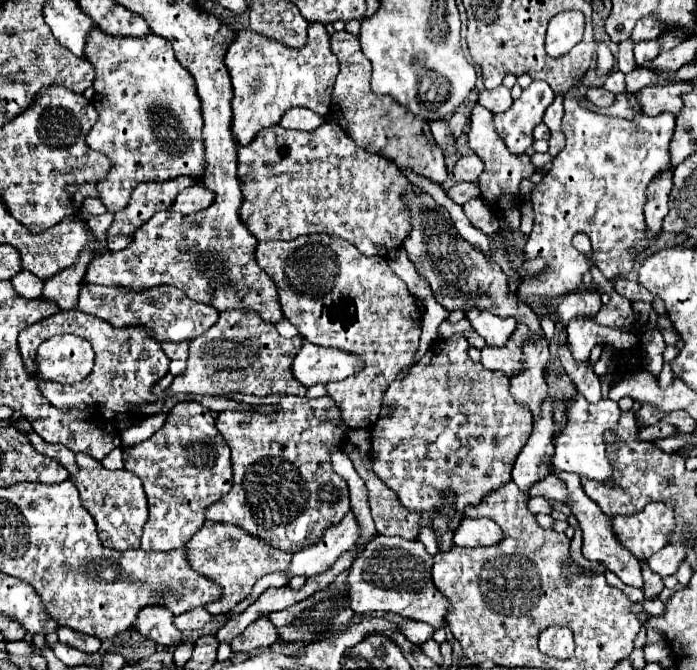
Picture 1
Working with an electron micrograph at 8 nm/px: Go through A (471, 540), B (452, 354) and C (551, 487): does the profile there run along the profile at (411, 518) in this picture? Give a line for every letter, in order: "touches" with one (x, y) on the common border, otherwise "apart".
A: apart
B: touches (390, 488)
C: apart

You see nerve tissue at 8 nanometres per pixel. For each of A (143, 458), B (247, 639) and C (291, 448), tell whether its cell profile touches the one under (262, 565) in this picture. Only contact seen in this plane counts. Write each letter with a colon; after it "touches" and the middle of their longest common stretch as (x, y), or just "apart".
A: touches (194, 534)
B: apart
C: touches (250, 534)

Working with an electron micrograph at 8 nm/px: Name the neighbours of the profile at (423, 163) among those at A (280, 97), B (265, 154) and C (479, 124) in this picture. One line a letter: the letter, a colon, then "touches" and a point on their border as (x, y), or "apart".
A: touches (337, 73)
B: touches (364, 149)
C: apart

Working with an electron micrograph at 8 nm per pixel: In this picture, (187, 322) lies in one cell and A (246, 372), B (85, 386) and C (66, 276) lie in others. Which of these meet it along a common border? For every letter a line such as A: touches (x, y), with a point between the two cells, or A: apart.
A: touches (207, 329)
B: touches (119, 327)
C: touches (78, 293)

